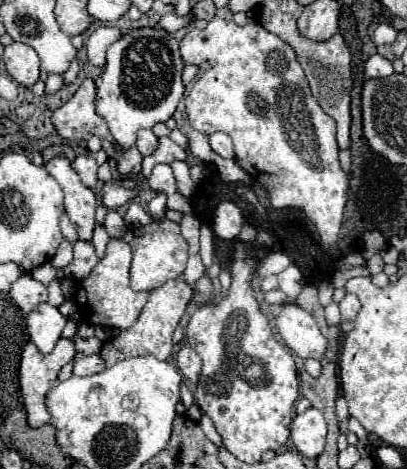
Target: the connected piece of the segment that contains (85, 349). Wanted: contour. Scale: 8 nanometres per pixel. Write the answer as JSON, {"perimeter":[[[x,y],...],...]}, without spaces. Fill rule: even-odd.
{"perimeter":[[[88,337],[88,339],[80,339],[76,341],[76,349],[80,355],[90,355],[90,353],[98,353],[102,347],[102,343],[96,337]]]}

